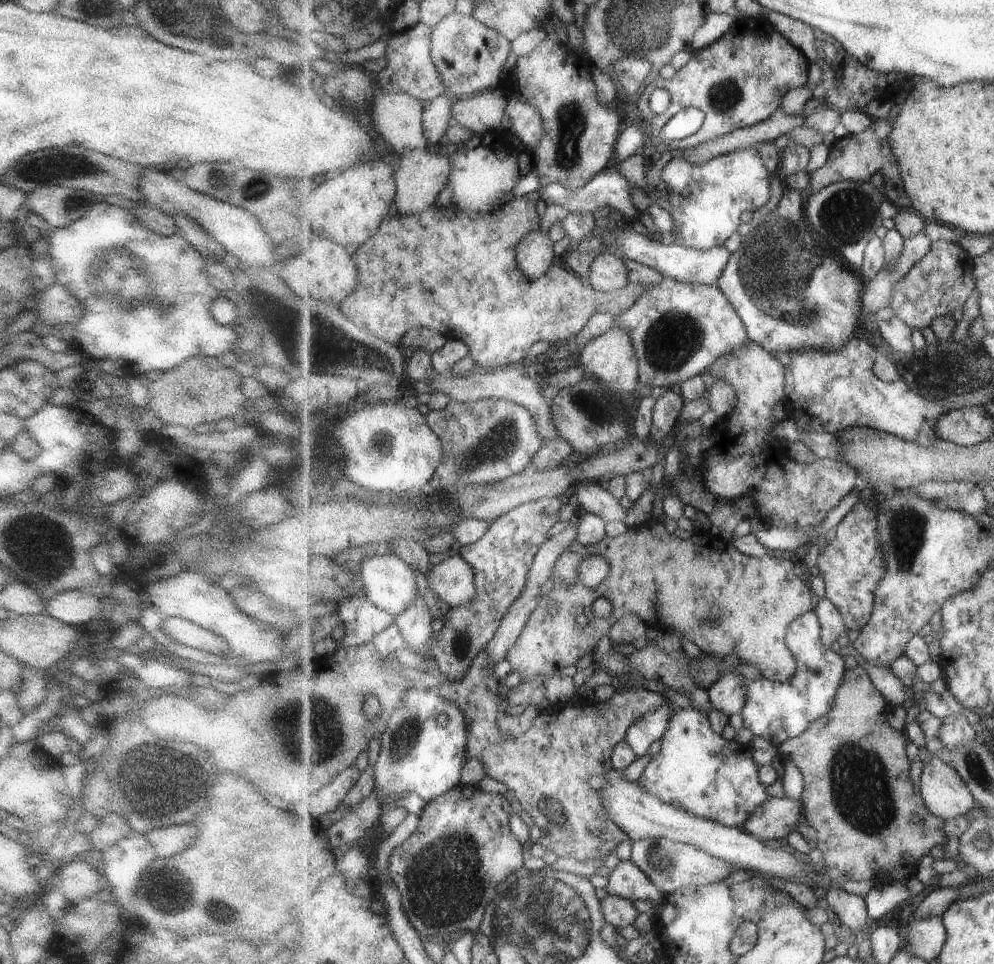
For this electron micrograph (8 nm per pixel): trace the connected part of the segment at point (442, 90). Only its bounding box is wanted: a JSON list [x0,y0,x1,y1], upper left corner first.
[377,21,447,102]

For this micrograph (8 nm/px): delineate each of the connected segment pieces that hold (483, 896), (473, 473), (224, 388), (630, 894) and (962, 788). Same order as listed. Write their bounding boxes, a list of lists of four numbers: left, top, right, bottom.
[[387,783,528,940],[426,399,545,488],[147,356,246,430],[606,860,663,906],[919,755,978,820]]

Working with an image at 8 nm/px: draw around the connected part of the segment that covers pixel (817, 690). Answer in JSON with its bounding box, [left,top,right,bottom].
[739,609,847,746]

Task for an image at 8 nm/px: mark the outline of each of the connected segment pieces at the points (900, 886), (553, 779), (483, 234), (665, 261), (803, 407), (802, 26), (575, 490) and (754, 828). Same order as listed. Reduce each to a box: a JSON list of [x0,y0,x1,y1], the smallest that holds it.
[[864,881,911,920],[437,524,669,861],[341,196,655,369],[603,223,732,285],[785,336,969,447],[767,11,817,62],[570,482,627,522],[741,797,805,840]]

